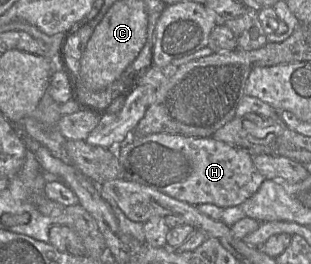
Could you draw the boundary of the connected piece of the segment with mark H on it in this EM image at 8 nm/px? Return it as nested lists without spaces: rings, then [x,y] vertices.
[[[154,133],[127,142],[114,151],[123,168],[124,179],[195,206],[205,203],[223,209],[240,206],[265,180],[254,166],[251,154],[213,137]]]

